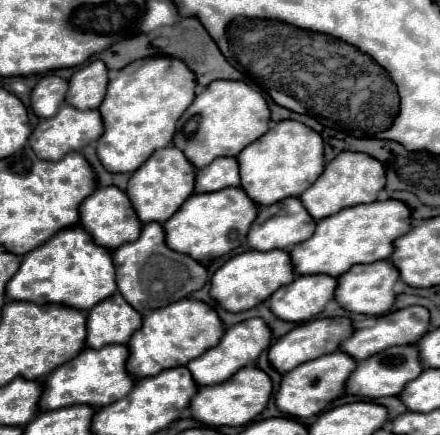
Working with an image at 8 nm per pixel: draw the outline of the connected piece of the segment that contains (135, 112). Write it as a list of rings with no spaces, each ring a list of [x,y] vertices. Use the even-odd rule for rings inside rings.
[[[156,55],[126,65],[110,83],[98,107],[104,119],[104,135],[96,151],[102,165],[112,173],[136,171],[156,149],[168,147],[176,133],[176,123],[196,97],[196,77],[184,61]]]

